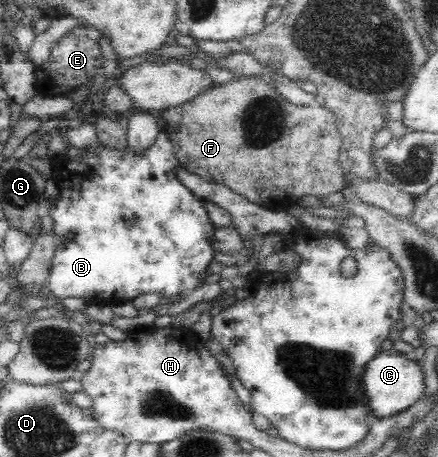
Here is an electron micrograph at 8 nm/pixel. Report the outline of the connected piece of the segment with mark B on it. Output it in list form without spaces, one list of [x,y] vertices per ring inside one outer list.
[[[161,129],[158,137],[152,142],[151,146],[148,146],[143,150],[133,150],[128,145],[127,148],[119,149],[114,146],[107,146],[101,141],[95,146],[88,146],[82,148],[83,151],[77,155],[77,160],[72,163],[72,159],[69,155],[61,155],[48,157],[51,163],[54,163],[58,178],[56,179],[59,194],[55,198],[55,203],[49,205],[43,204],[43,212],[48,213],[53,218],[52,232],[55,236],[62,239],[66,234],[74,232],[74,240],[64,243],[60,241],[56,246],[54,252],[54,259],[50,269],[50,276],[48,279],[48,286],[57,298],[77,298],[88,299],[90,302],[98,302],[104,304],[113,304],[127,302],[137,296],[143,294],[152,293],[159,296],[159,301],[171,301],[171,299],[177,299],[177,301],[183,301],[187,295],[192,291],[195,291],[197,287],[201,287],[207,279],[207,267],[209,263],[215,260],[215,232],[217,227],[211,216],[208,214],[205,207],[205,200],[201,197],[197,197],[191,189],[183,185],[183,182],[179,180],[179,171],[182,170],[178,159],[174,156],[172,148],[172,142],[168,137],[168,134]]]

